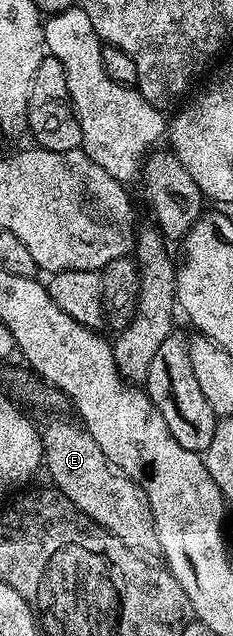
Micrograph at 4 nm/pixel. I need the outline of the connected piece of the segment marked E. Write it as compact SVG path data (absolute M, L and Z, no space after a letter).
M50 419L46 424L41 424L42 458L44 471L50 474L49 482L61 495L68 497L76 509L120 537L128 546L142 553L157 552L158 534L148 497L123 471L110 464L108 457L104 457L104 449L96 445L85 427L74 423Z

